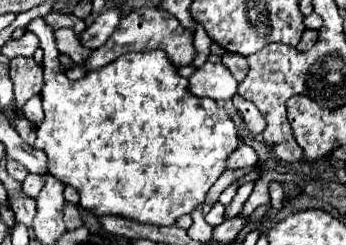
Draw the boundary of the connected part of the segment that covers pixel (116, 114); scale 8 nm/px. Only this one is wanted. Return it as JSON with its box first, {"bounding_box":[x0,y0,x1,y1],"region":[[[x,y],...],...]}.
{"bounding_box":[29,17,239,225],"region":[[[41,17],[33,19],[29,25],[29,31],[33,31],[39,41],[41,41],[41,49],[43,49],[43,73],[44,87],[41,93],[43,99],[43,109],[45,109],[45,119],[41,125],[37,125],[37,139],[33,143],[33,147],[43,149],[47,153],[49,159],[49,173],[55,175],[57,179],[61,179],[65,185],[71,185],[79,191],[79,205],[93,211],[95,215],[123,215],[127,219],[135,219],[141,223],[153,223],[153,225],[173,225],[177,217],[191,213],[193,207],[201,205],[205,201],[207,191],[211,189],[211,185],[217,181],[217,177],[225,171],[225,161],[231,155],[233,149],[237,149],[239,139],[237,139],[237,129],[235,123],[229,119],[229,115],[217,107],[217,103],[213,99],[201,99],[195,97],[193,93],[189,93],[189,81],[185,77],[181,77],[177,73],[177,69],[169,63],[165,51],[145,51],[145,53],[125,53],[119,59],[115,59],[113,63],[89,71],[83,79],[79,81],[69,81],[66,75],[58,73],[60,71],[60,62],[58,60],[59,51],[55,47],[53,29],[49,29],[47,25],[43,25]]]}

